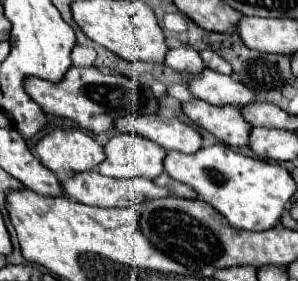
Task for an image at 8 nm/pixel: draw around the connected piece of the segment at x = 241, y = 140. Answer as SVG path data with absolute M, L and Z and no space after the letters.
M192 100L184 104L182 110L192 122L202 126L228 146L240 148L248 144L252 126L244 120L238 106L214 106L204 100Z

